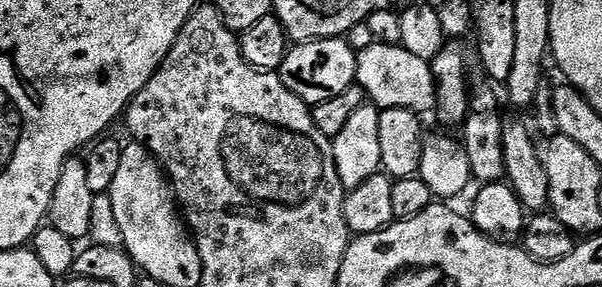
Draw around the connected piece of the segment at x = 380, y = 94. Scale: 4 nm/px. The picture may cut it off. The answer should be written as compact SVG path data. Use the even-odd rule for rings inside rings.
M377 40L373 43L369 48L365 48L364 50L358 51L357 57L359 59L359 63L357 64L357 68L355 69L355 76L358 82L358 85L363 87L363 93L366 95L368 99L374 105L382 108L383 110L412 110L417 115L423 116L426 115L426 110L429 112L435 110L435 73L431 71L431 63L426 62L425 60L421 60L417 56L413 56L409 51L404 50L402 45L394 44L395 46L386 46L383 43L383 40Z

